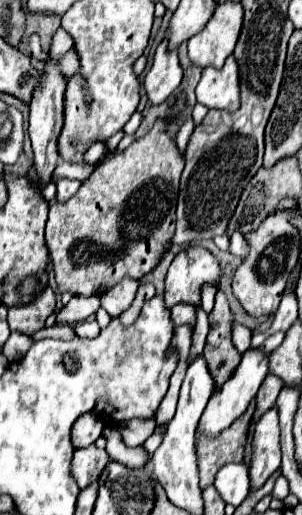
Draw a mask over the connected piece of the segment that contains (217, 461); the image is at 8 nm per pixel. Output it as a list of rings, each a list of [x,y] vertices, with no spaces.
[[[246,412],[228,430],[220,432],[216,438],[200,438],[196,453],[198,460],[200,488],[204,490],[214,484],[216,472],[230,462],[244,460],[244,446],[248,440],[248,426],[252,414]]]

